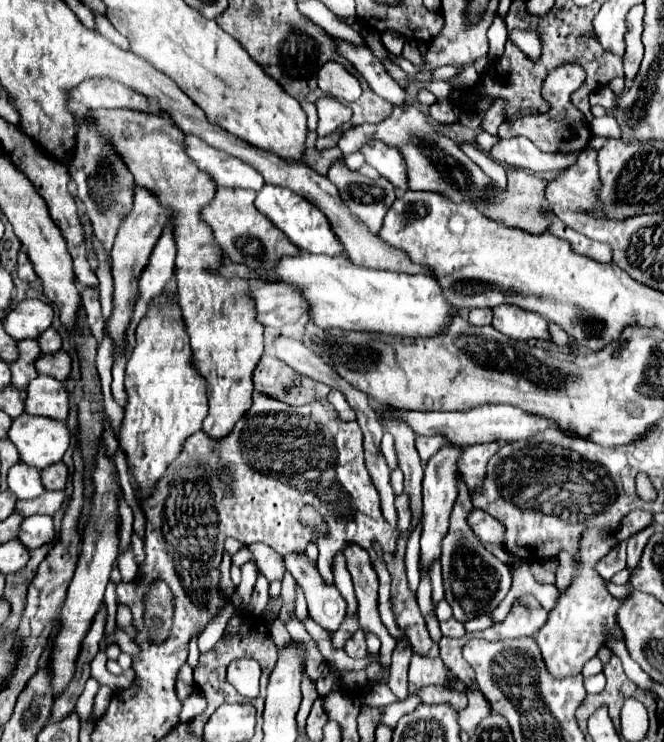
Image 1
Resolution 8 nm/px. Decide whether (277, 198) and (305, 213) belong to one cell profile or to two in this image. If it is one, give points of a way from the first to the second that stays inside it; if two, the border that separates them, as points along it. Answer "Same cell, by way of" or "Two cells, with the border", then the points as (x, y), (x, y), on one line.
Same cell, by way of (289, 210)

